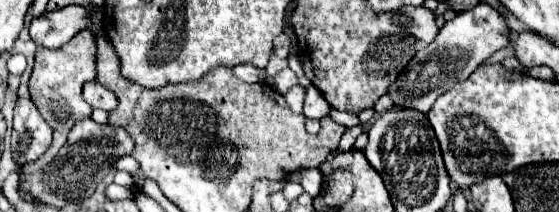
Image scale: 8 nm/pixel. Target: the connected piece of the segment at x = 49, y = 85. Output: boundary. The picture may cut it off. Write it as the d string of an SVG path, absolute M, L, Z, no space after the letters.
M87 30L77 34L75 38L71 38L67 44L63 44L57 50L47 50L47 48L37 50L35 66L33 66L31 80L29 80L29 92L31 92L31 100L35 102L35 106L39 108L43 118L49 124L55 124L55 144L39 160L23 166L23 170L21 170L23 176L33 174L37 170L43 170L57 156L59 148L63 148L67 144L69 130L79 120L91 116L91 106L87 106L87 102L83 100L81 90L83 90L85 82L95 80L95 52L97 52L95 36Z

